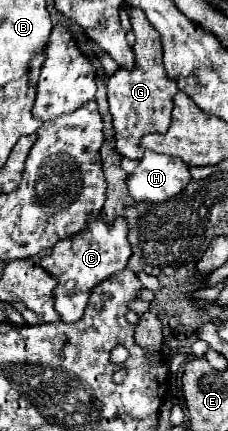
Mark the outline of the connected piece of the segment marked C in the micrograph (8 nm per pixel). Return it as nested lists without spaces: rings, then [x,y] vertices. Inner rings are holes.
[[[88,217],[88,227],[82,233],[72,235],[70,239],[58,241],[52,247],[52,253],[40,261],[40,265],[52,277],[58,279],[58,285],[54,291],[54,305],[56,305],[56,311],[62,315],[64,323],[78,321],[88,305],[90,289],[102,283],[114,271],[120,271],[128,265],[132,251],[126,235],[128,235],[128,225],[124,217],[116,217],[112,225],[104,223],[102,217]],[[104,231],[112,231],[112,235],[106,235]]]

